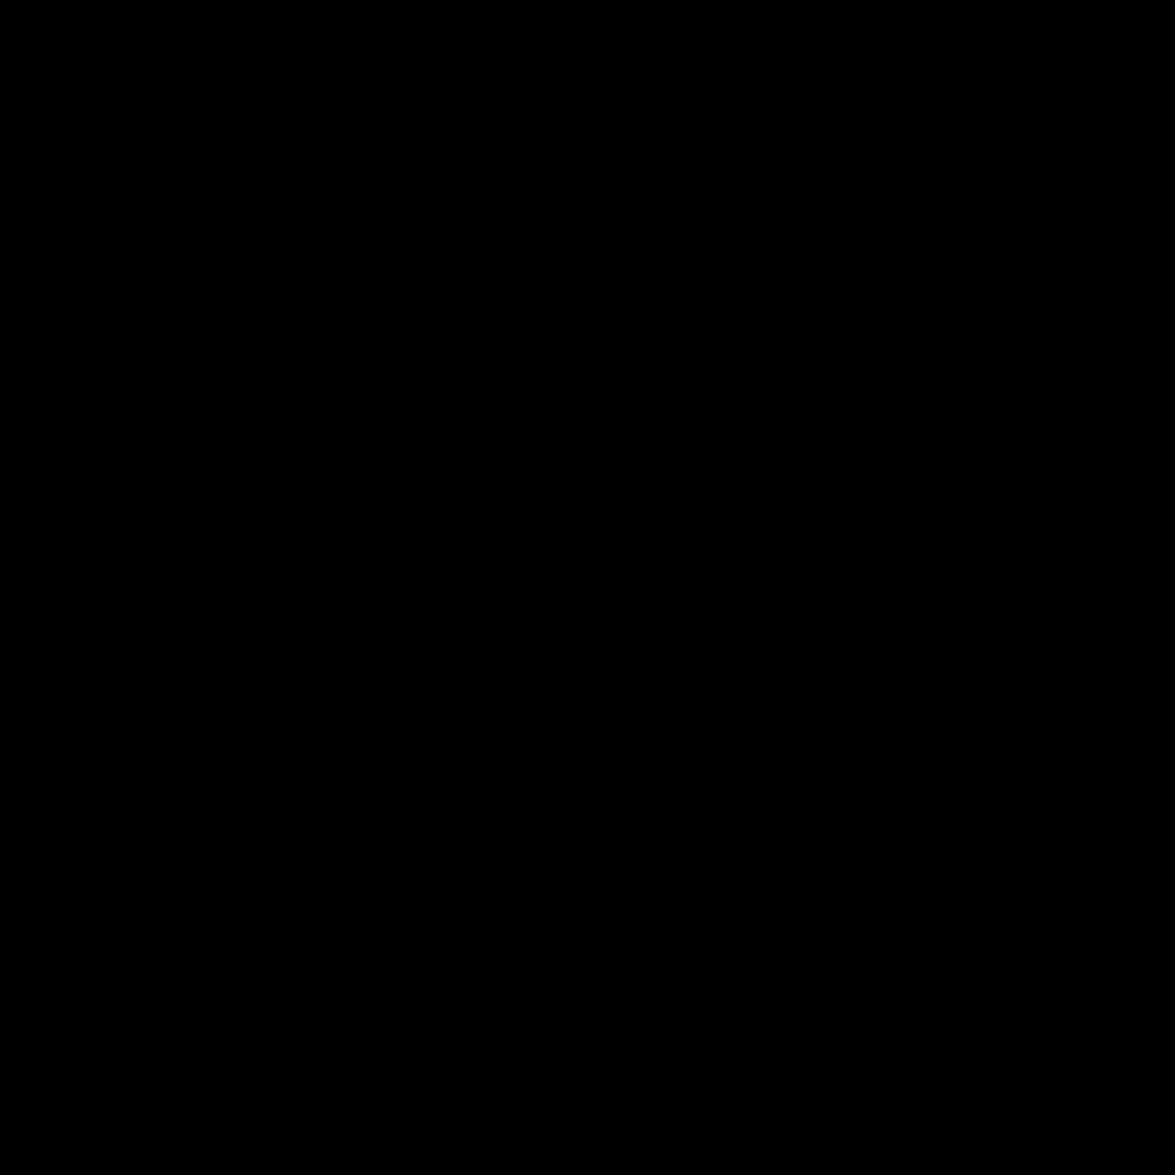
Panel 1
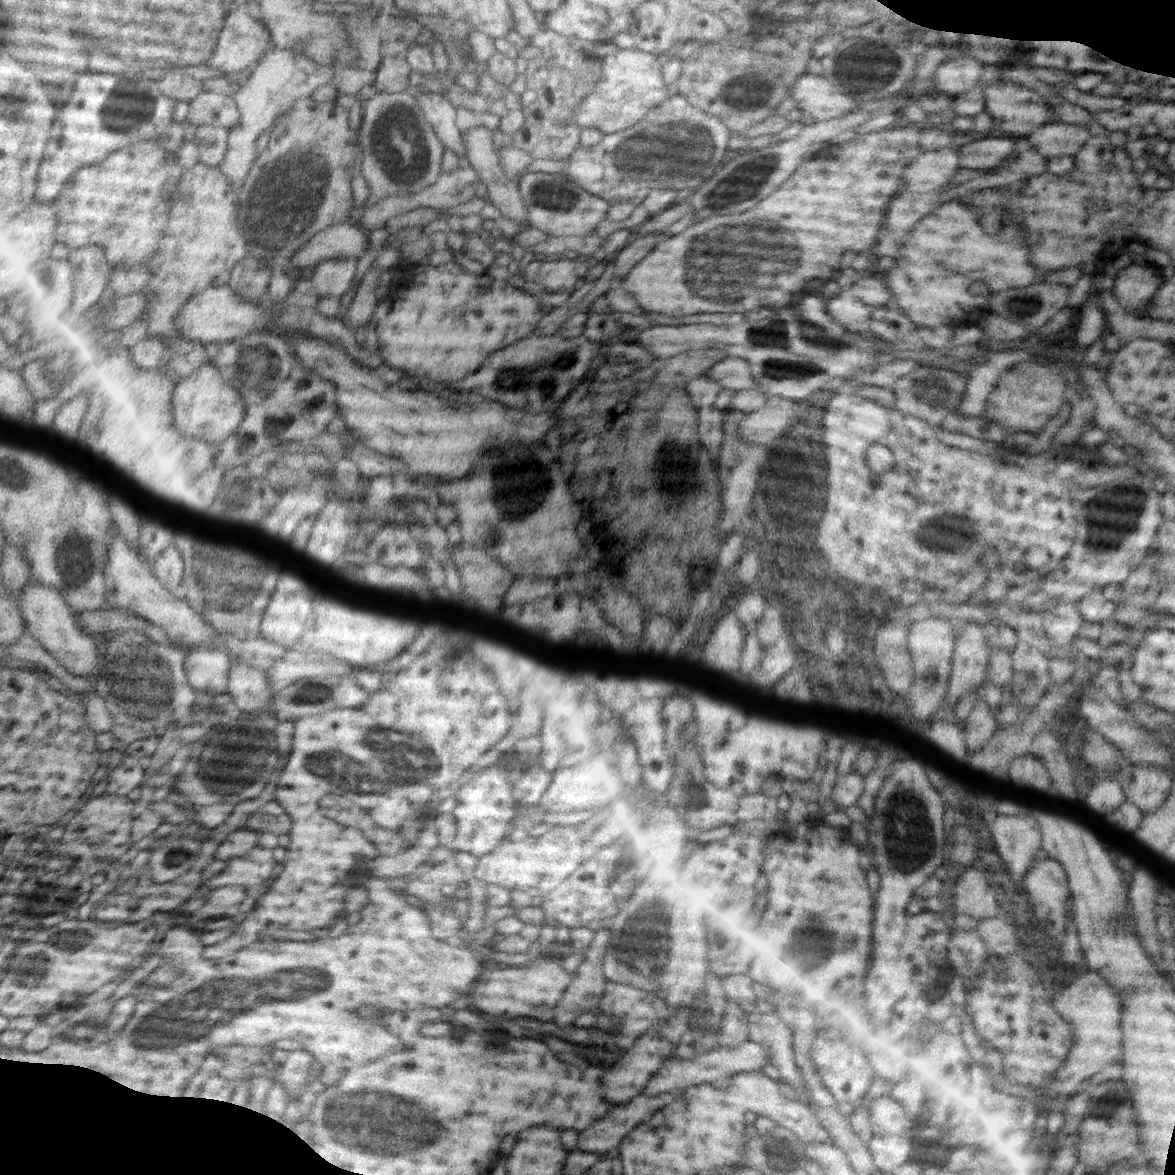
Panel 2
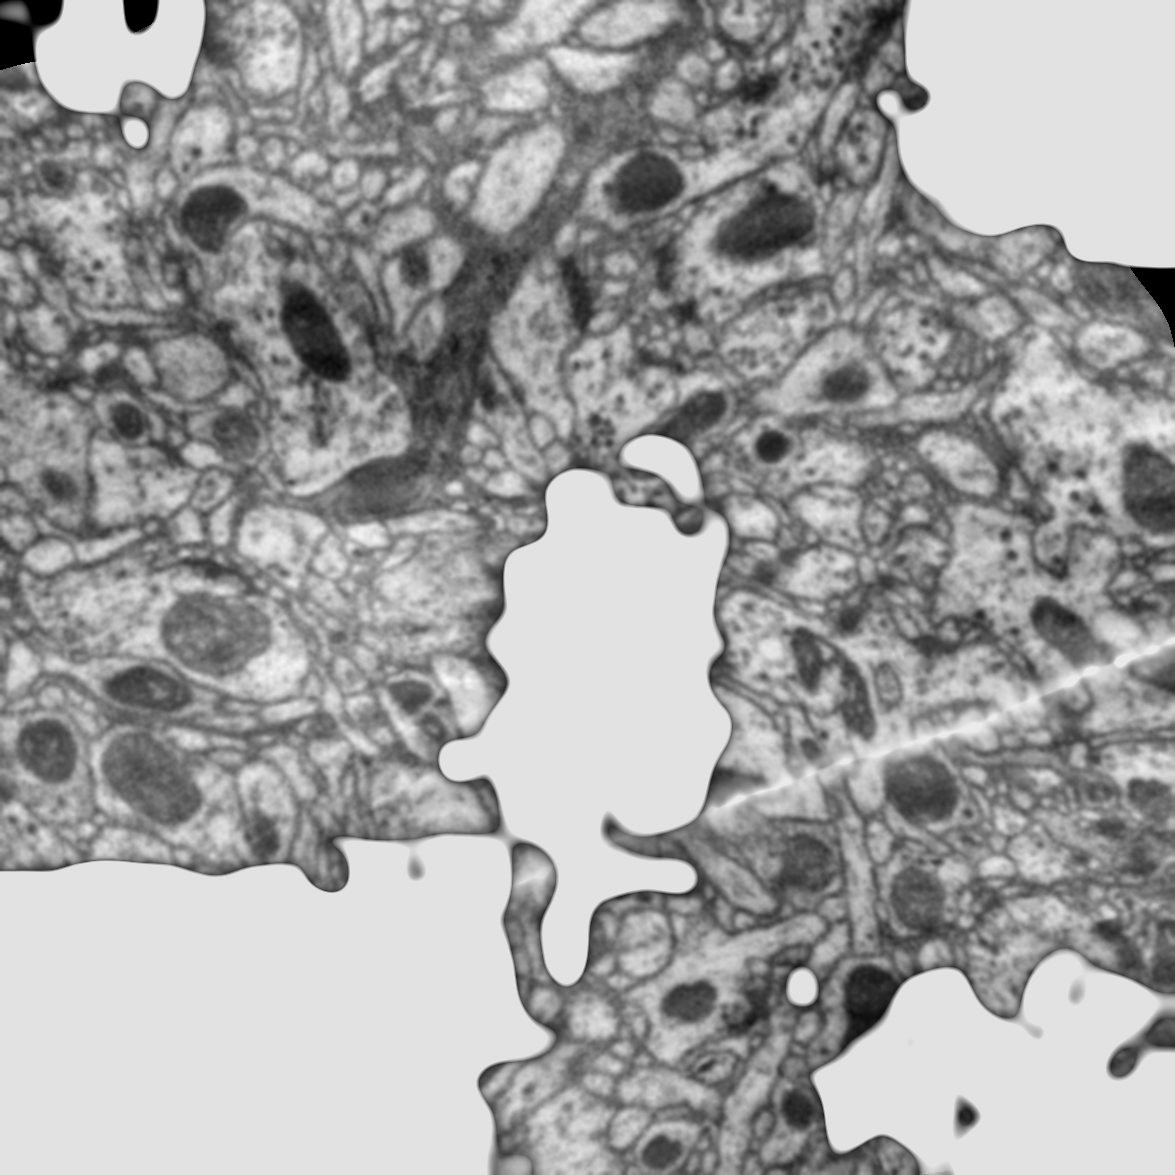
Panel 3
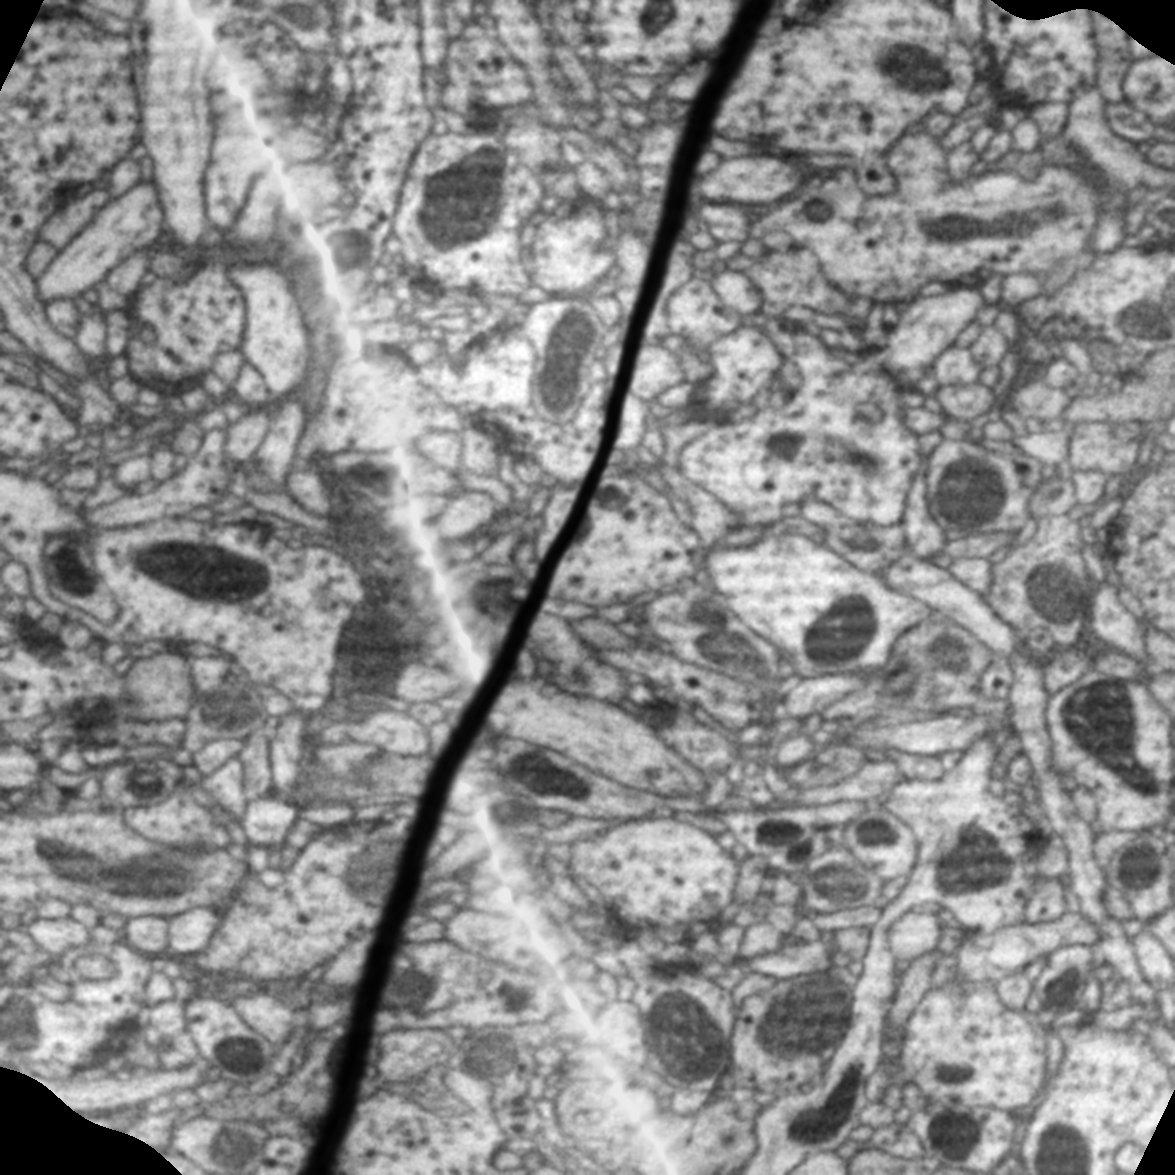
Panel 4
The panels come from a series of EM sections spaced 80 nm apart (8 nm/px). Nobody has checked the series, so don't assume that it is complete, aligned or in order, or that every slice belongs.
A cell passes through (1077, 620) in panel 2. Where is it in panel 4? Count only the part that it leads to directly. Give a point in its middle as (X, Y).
(128, 473)

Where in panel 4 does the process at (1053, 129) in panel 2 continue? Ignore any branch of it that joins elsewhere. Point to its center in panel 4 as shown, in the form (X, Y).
(54, 936)

